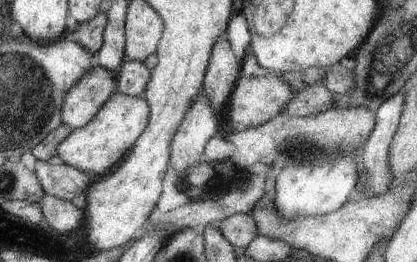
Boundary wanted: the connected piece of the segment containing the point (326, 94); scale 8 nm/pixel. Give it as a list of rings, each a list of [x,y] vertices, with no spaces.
[[[317,83],[295,90],[283,111],[292,117],[317,116],[334,107],[334,95],[323,83]]]

